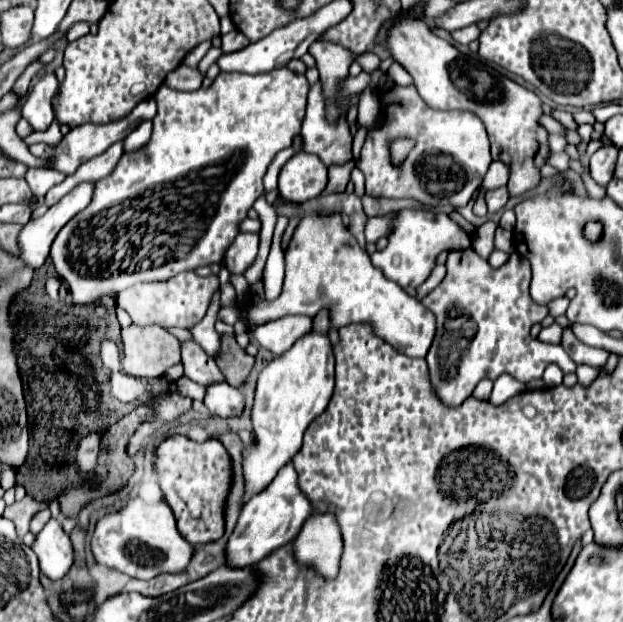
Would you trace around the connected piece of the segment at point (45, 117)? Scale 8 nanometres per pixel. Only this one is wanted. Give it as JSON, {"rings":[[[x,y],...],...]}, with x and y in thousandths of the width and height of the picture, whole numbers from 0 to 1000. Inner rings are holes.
{"rings":[[[71,116],[71,122],[51,138],[45,158],[35,170],[35,190],[42,190],[55,209],[77,209],[87,186],[83,186],[83,154],[93,141],[93,129],[87,116]]]}

